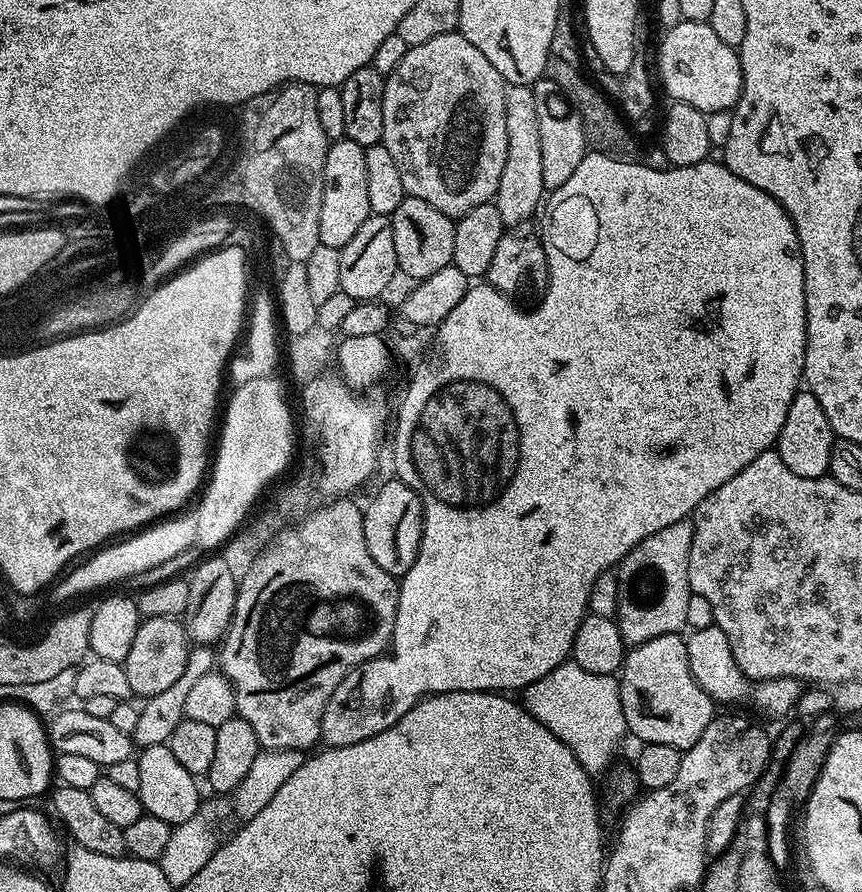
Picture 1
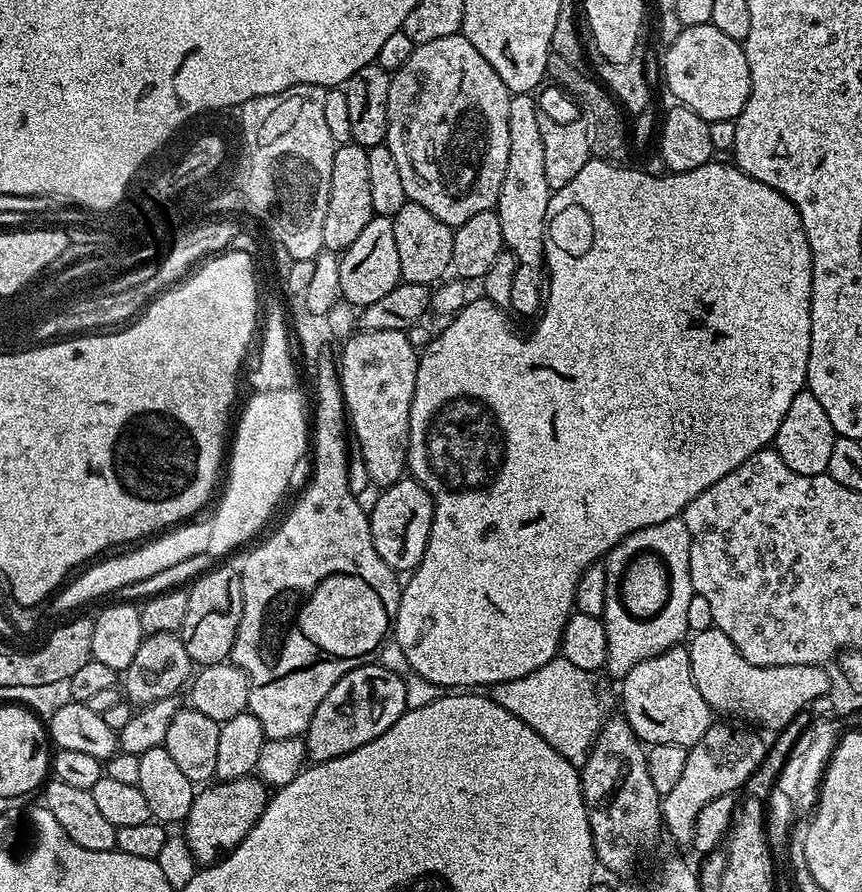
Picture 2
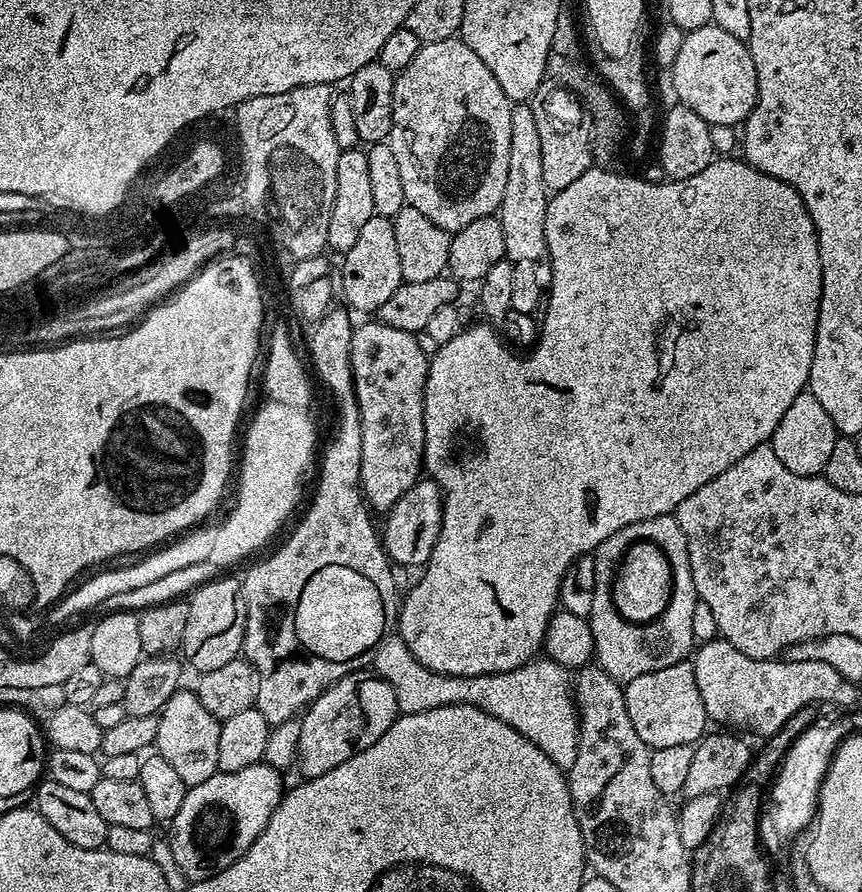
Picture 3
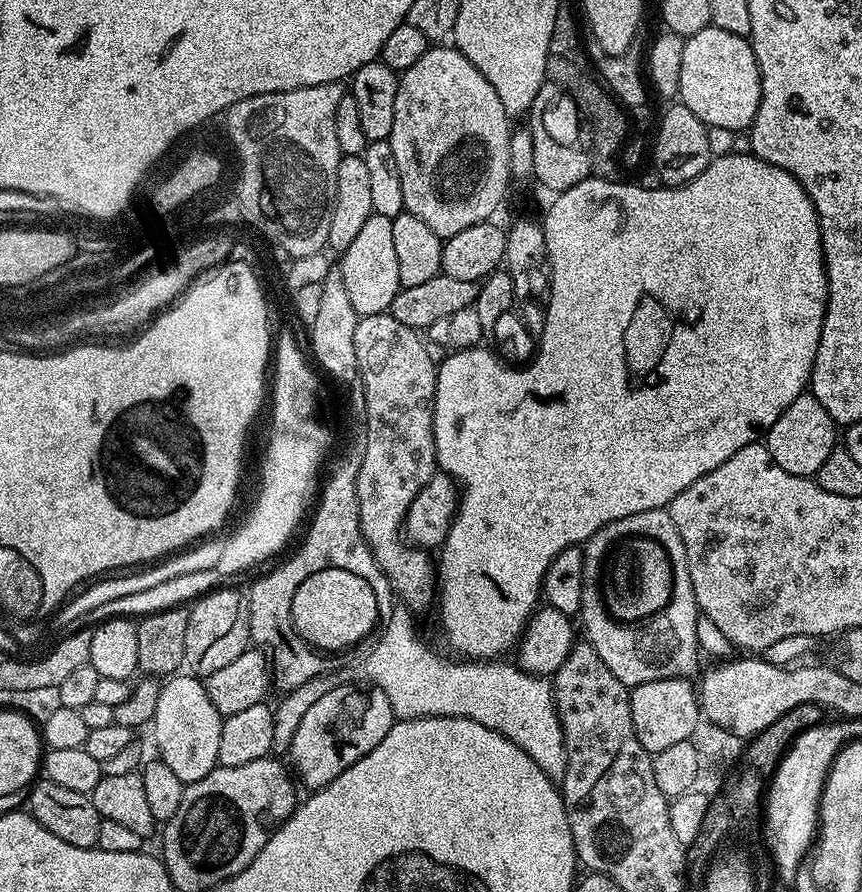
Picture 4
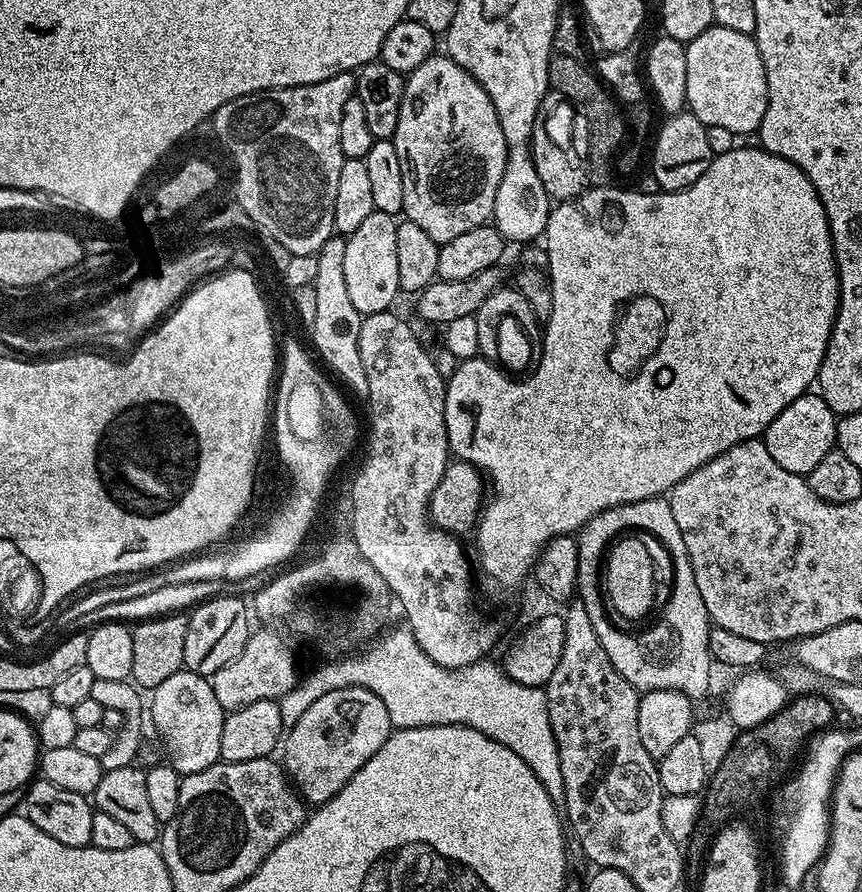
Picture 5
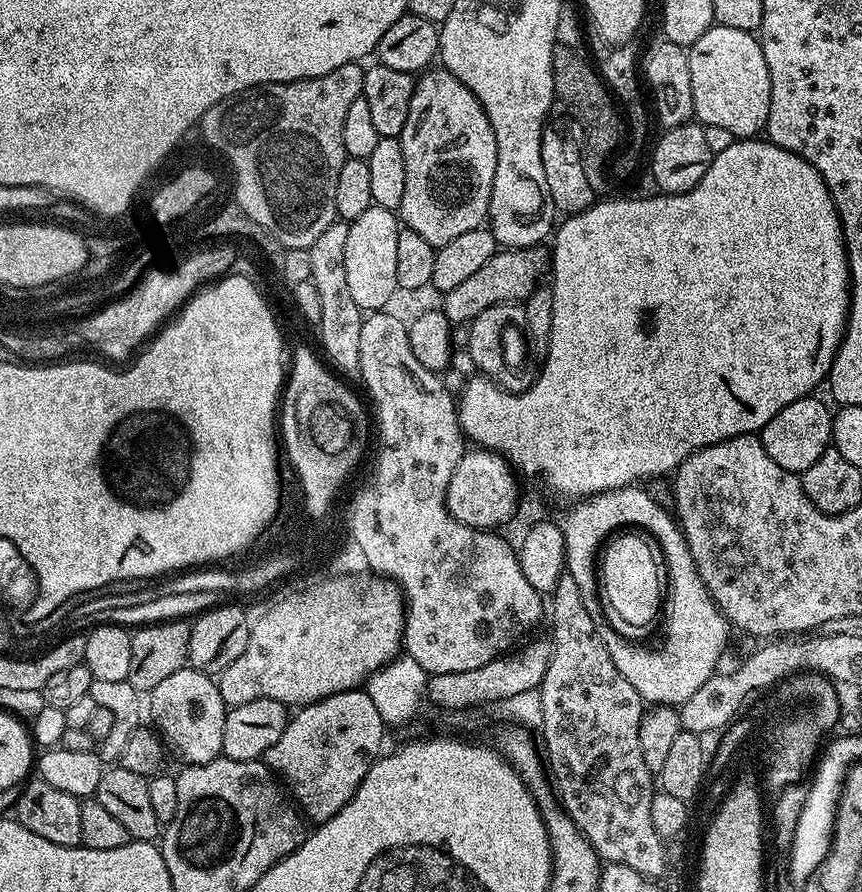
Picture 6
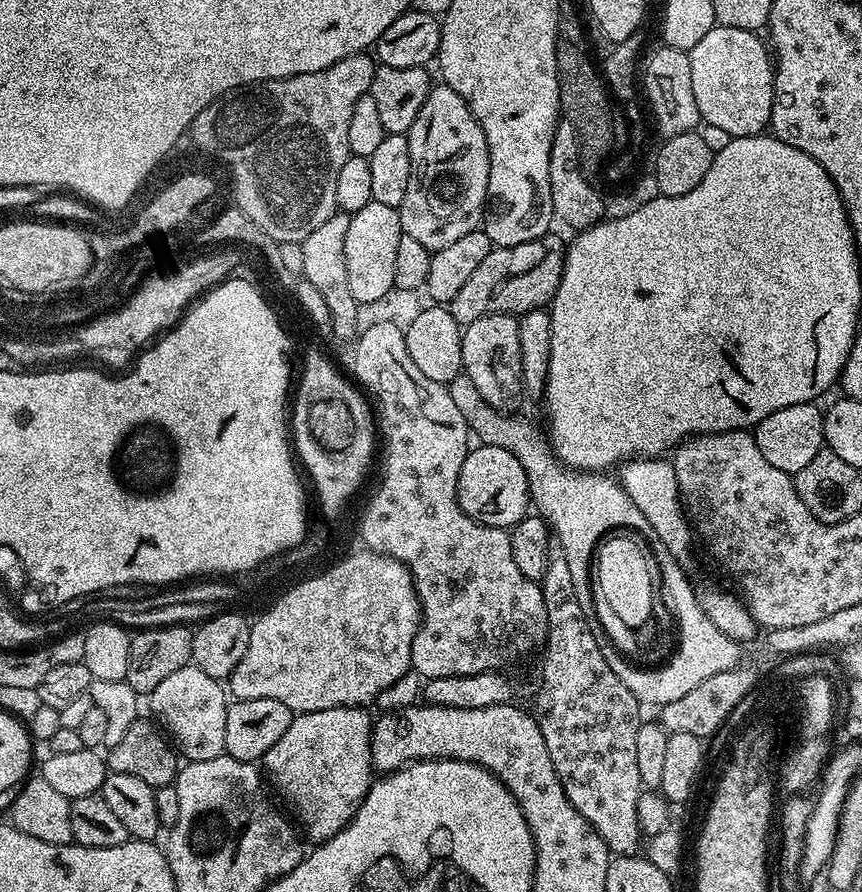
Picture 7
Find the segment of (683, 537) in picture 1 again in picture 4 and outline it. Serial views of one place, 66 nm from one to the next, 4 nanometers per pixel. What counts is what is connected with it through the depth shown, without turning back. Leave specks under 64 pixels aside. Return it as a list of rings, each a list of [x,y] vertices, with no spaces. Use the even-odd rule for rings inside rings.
[[[667,508],[642,510],[642,514],[630,514],[602,526],[602,530],[584,541],[582,551],[582,606],[578,613],[579,623],[584,623],[582,636],[590,646],[594,646],[594,650],[598,650],[598,658],[606,662],[606,667],[614,673],[614,678],[618,678],[618,682],[631,690],[639,684],[658,682],[662,678],[695,677],[696,667],[700,664],[702,613],[694,598],[694,586],[690,586],[686,546],[682,546],[682,534],[678,534],[678,526],[674,526],[674,518],[670,518]],[[630,536],[648,536],[651,540],[662,542],[662,546],[670,550],[670,558],[674,564],[674,594],[670,602],[655,616],[649,616],[643,622],[621,622],[617,619],[610,611],[605,589],[604,592],[600,589],[600,583],[603,580],[605,583],[606,565],[614,549]]]

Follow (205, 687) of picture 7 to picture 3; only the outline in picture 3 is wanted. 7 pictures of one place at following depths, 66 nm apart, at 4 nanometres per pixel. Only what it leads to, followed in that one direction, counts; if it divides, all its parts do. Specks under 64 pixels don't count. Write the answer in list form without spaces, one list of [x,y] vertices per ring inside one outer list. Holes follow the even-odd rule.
[[[179,690],[175,692],[158,713],[158,719],[160,725],[158,726],[158,738],[154,745],[155,751],[162,758],[166,758],[166,762],[170,762],[171,768],[178,773],[178,778],[182,778],[184,784],[191,786],[198,782],[206,782],[206,778],[210,778],[217,772],[218,734],[221,721],[216,720],[214,714],[210,714],[210,710],[206,710],[206,706],[202,706],[195,691]]]

